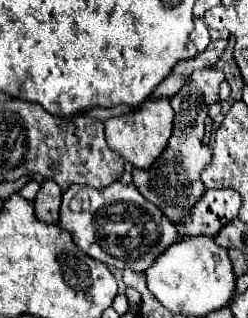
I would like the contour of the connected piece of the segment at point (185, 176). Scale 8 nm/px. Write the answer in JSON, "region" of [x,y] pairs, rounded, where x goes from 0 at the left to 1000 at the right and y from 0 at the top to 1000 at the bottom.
{"region":[[[754,264],[738,270],[698,308],[690,308],[690,340],[706,346],[706,396],[698,396],[698,428],[681,440],[673,472],[649,484],[641,522],[609,522],[601,535],[560,535],[536,528],[536,579],[569,604],[577,623],[617,635],[681,692],[738,686],[762,667],[762,648],[810,623],[827,604],[827,585],[810,579],[810,535],[827,528],[827,509],[843,509],[851,484],[843,465],[819,459],[819,396],[835,371],[835,333],[819,321],[819,296],[794,270]]]}

